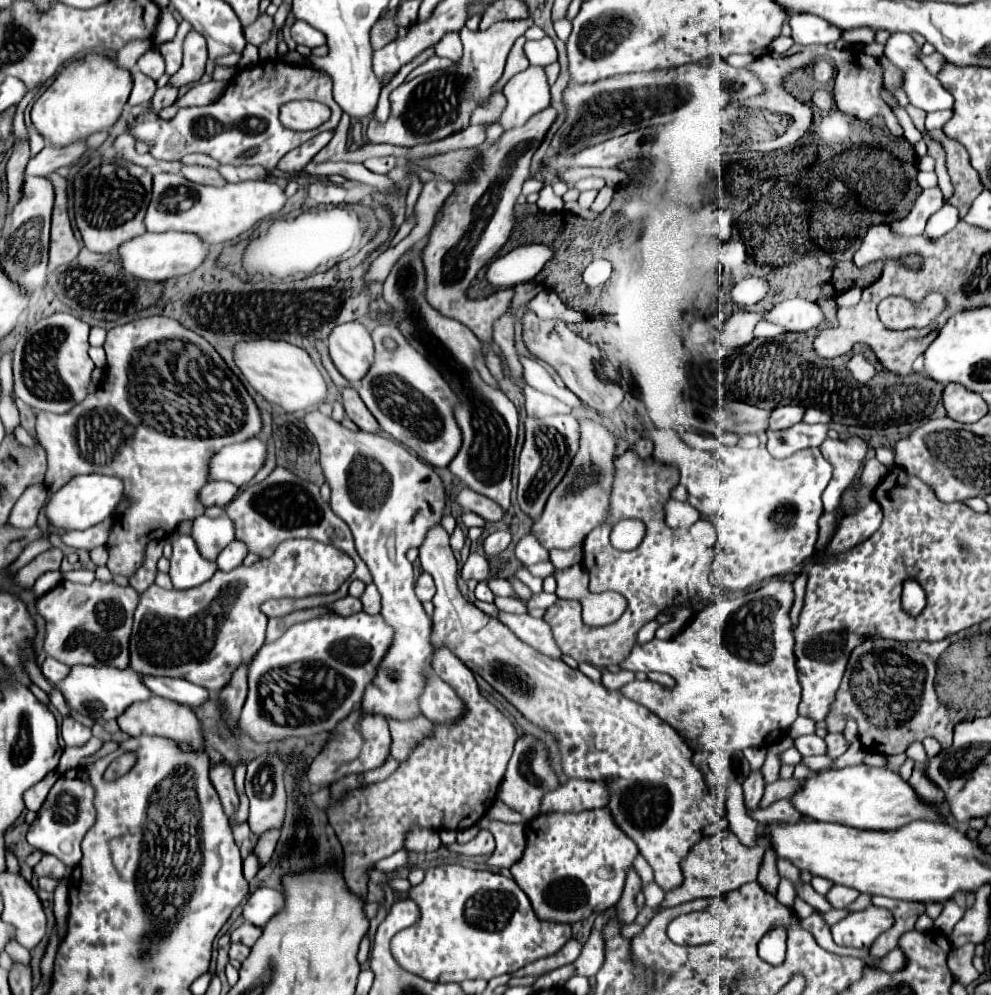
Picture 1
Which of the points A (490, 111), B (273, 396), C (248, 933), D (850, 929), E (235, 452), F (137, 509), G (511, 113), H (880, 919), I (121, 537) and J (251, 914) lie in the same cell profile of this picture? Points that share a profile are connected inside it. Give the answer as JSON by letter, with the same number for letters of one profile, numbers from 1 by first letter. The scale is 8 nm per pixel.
{"A":1,"B":2,"C":3,"D":4,"E":5,"F":6,"G":7,"H":4,"I":6,"J":8}

